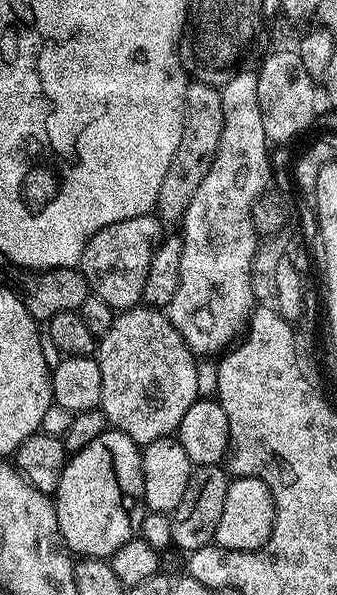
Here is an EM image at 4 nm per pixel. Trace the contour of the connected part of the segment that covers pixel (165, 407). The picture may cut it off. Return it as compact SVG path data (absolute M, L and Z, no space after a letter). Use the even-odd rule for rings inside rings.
M139 305L115 314L114 324L108 329L108 333L98 339L96 358L100 365L102 390L100 410L106 415L106 422L113 430L123 431L136 444L145 445L173 436L180 421L184 421L184 413L188 413L190 406L200 397L196 385L196 356L165 310Z

